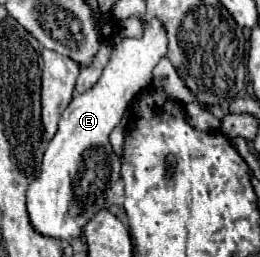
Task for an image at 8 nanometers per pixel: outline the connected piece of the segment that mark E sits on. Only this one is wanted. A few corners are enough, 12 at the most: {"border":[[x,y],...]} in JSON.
{"border":[[166,30],[114,46],[74,96],[26,192],[44,236],[78,238],[104,208],[108,142],[166,56]]}

